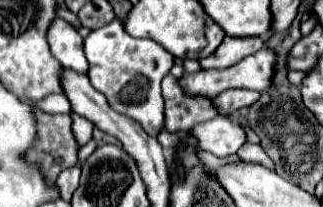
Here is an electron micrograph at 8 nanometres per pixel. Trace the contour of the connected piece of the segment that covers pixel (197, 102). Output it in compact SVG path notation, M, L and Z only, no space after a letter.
M171 74L165 76L161 94L165 100L165 130L167 132L187 132L195 124L219 116L209 98L187 96Z

